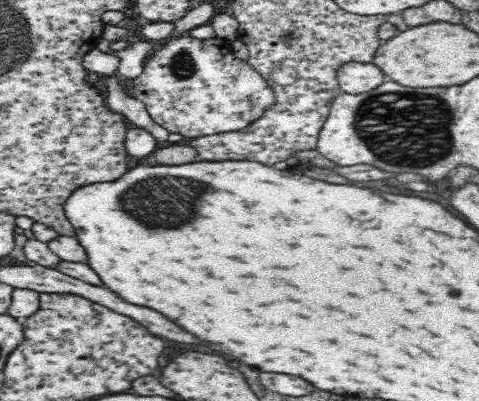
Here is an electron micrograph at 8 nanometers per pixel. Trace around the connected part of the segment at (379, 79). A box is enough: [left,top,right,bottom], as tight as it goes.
[336,61,387,94]

